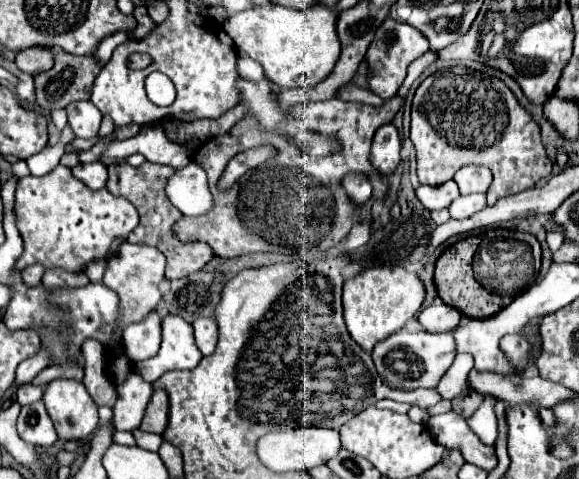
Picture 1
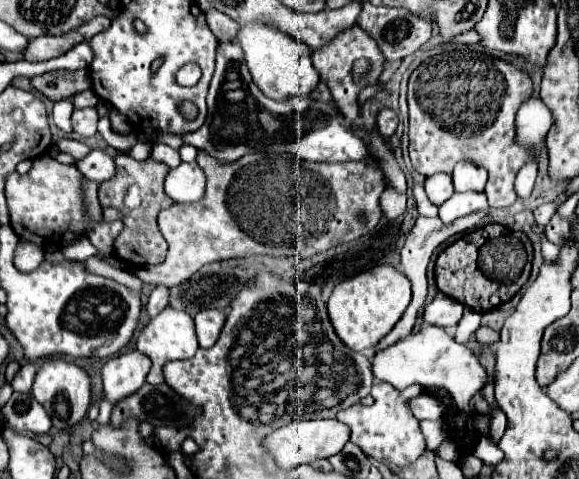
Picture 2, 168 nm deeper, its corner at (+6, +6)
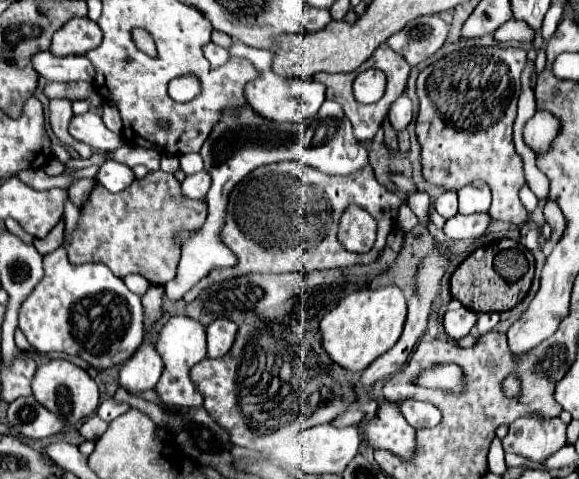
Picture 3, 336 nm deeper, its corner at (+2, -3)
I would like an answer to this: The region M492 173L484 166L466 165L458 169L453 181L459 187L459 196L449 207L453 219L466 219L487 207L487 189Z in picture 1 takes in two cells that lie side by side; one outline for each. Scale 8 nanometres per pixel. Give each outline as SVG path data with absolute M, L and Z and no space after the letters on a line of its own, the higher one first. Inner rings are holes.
M466 165L456 171L453 181L459 187L459 194L487 194L487 189L493 179L492 175L491 171L484 166Z
M459 194L458 198L450 205L449 213L453 219L466 219L471 215L479 213L485 207L487 207L487 194Z

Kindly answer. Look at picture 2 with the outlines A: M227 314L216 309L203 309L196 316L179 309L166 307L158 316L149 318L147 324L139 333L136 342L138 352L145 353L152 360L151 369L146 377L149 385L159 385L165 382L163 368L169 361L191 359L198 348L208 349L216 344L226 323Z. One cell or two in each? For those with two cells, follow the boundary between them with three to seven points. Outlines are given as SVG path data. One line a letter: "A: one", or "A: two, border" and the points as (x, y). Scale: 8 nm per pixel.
A: two, border (193, 316), (195, 332), (199, 347)

